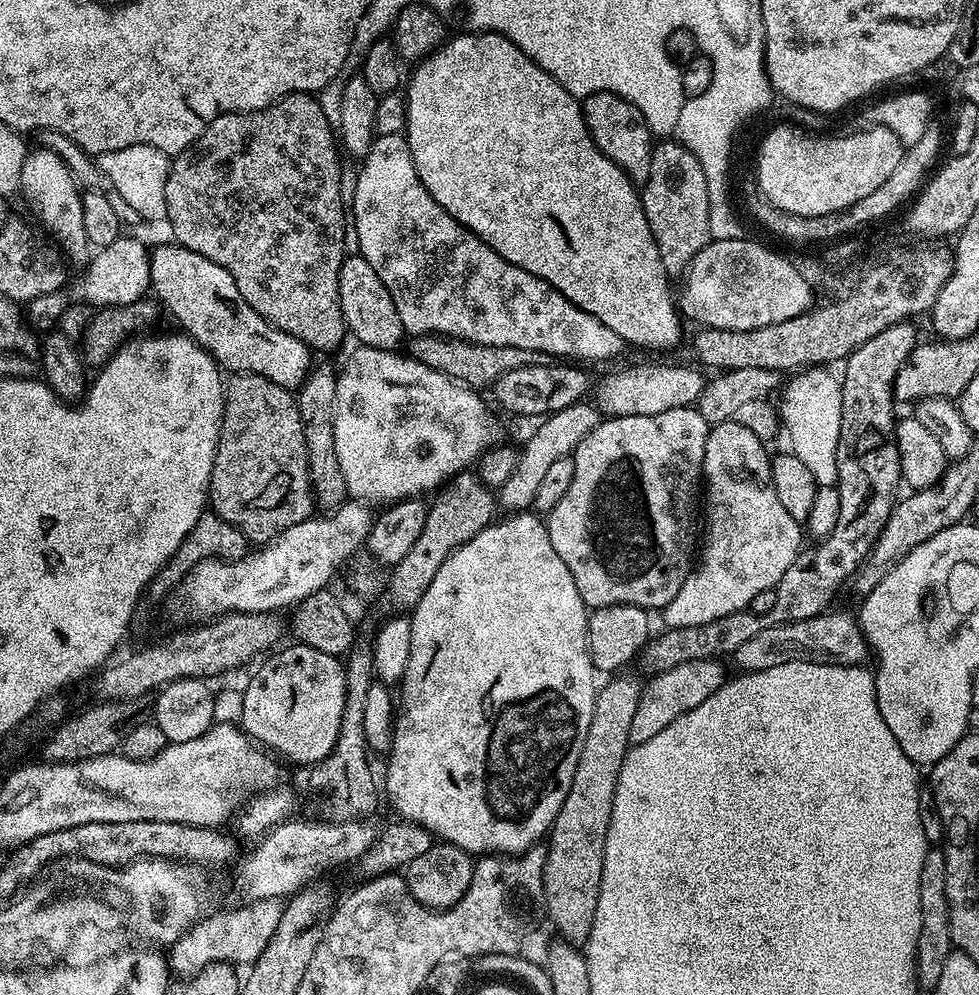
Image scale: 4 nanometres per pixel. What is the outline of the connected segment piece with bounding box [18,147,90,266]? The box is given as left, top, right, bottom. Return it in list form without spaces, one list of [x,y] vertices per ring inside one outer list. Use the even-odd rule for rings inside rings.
[[[33,147],[22,162],[18,192],[19,195],[24,195],[29,210],[40,219],[39,227],[59,245],[63,255],[71,263],[73,260],[74,263],[80,264],[79,266],[87,265],[90,259],[90,245],[84,238],[84,227],[80,217],[82,189],[72,176],[65,157],[60,152],[51,152],[48,148]]]

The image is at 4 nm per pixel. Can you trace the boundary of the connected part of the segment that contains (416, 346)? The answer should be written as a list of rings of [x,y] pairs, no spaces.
[[[416,334],[407,345],[407,355],[412,359],[438,370],[461,384],[477,390],[491,389],[510,370],[522,370],[522,366],[550,366],[554,358],[538,350],[522,350],[522,346],[494,346],[478,344],[467,338],[453,338],[448,334]]]

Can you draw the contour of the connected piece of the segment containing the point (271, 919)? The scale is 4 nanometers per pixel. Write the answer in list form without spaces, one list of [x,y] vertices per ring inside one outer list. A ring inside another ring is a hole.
[[[279,899],[244,902],[230,912],[205,915],[193,923],[186,933],[170,945],[170,968],[180,978],[196,976],[208,964],[231,964],[251,966],[266,949],[278,926],[282,904]]]

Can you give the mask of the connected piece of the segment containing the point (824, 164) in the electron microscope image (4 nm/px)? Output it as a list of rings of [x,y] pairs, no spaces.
[[[879,126],[861,127],[860,132],[852,132],[849,136],[807,136],[796,128],[772,128],[764,136],[760,149],[756,152],[755,187],[770,203],[783,212],[795,216],[825,216],[846,210],[858,202],[858,198],[866,198],[866,194],[874,194],[890,174],[894,174],[894,166],[906,155],[905,145],[890,130]]]

